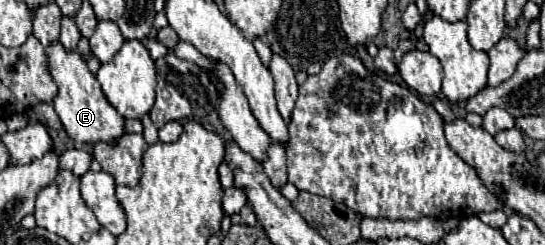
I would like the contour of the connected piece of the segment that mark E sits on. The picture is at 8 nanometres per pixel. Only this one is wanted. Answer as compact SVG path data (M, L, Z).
M53 42L45 48L47 68L57 84L57 96L53 98L53 108L59 114L67 134L77 142L113 142L123 134L123 118L107 102L101 84L95 74L89 72L85 58L77 50L65 50L61 42Z

